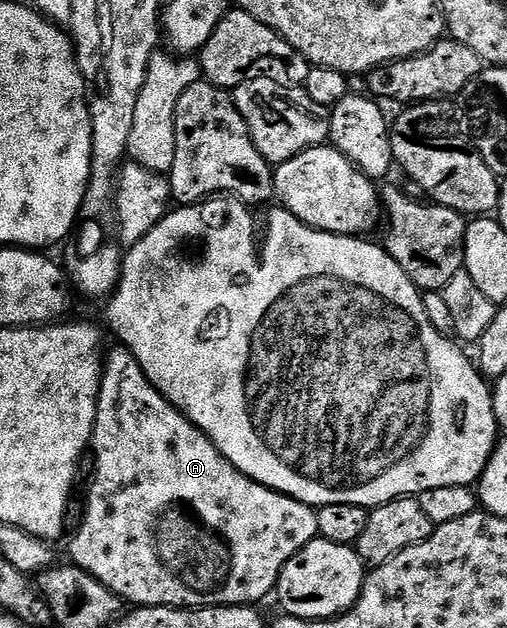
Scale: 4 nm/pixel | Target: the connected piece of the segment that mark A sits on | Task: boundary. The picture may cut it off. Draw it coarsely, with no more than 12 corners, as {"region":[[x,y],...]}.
{"region":[[106,354],[70,560],[124,603],[255,605],[319,536]]}

